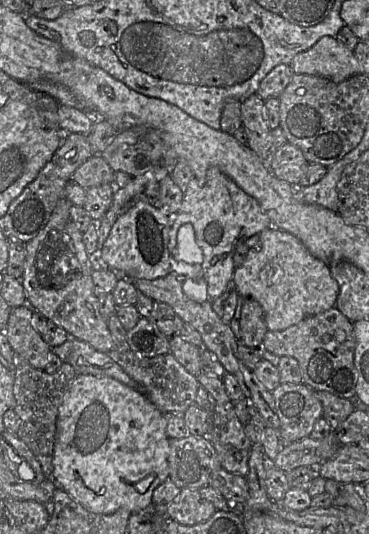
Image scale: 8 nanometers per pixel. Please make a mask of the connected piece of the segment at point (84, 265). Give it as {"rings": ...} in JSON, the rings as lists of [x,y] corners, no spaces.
{"rings":[[[62,196],[46,226],[37,236],[26,243],[24,273],[20,281],[25,290],[27,302],[36,309],[36,313],[66,330],[70,337],[85,341],[96,350],[103,353],[125,351],[114,340],[106,320],[100,313],[99,301],[94,292],[92,279],[94,267],[86,251],[83,232],[79,229],[79,225],[71,219],[71,206],[73,204]]]}

